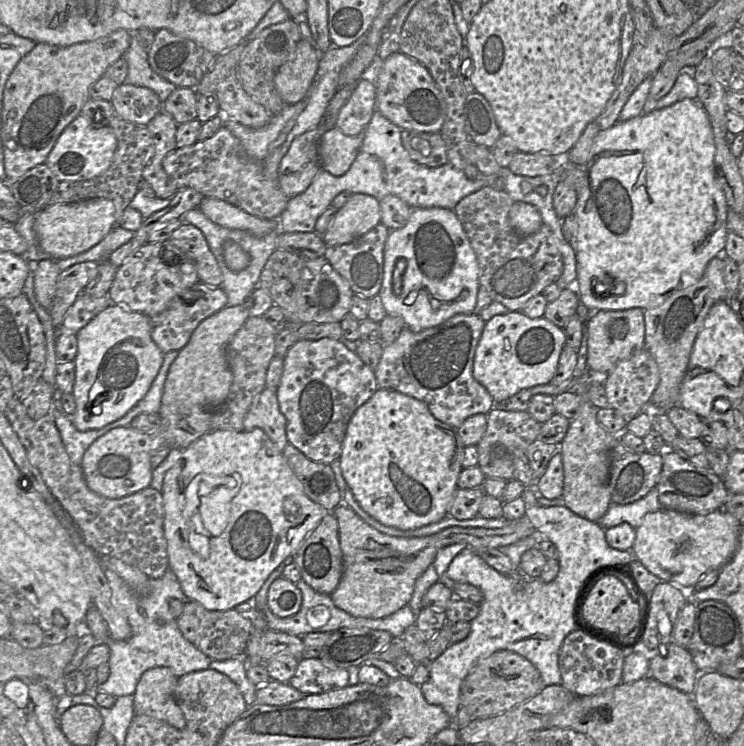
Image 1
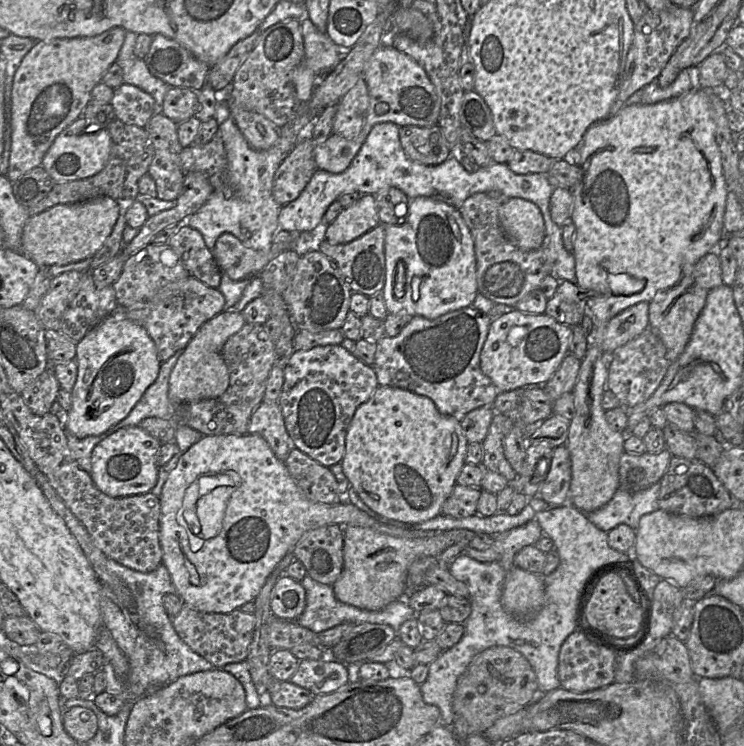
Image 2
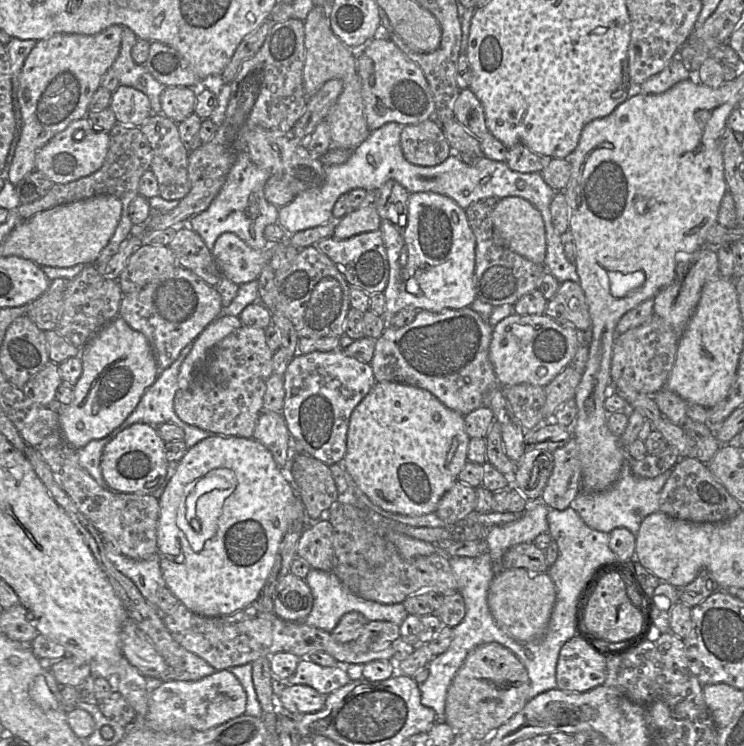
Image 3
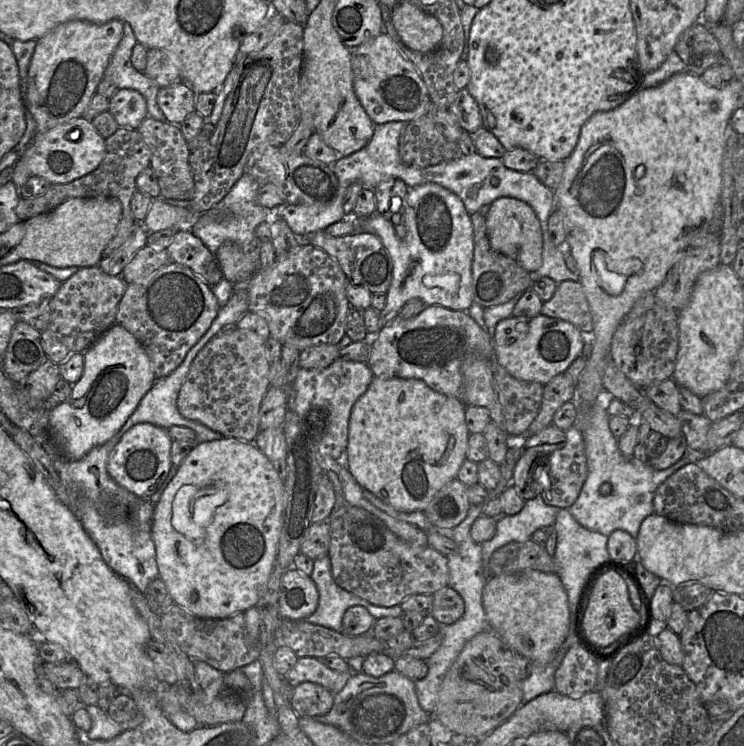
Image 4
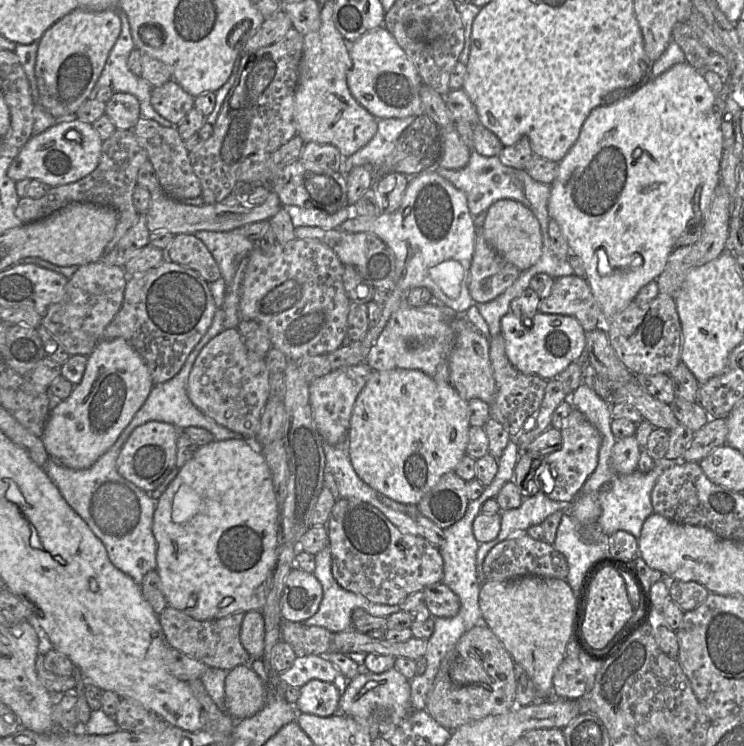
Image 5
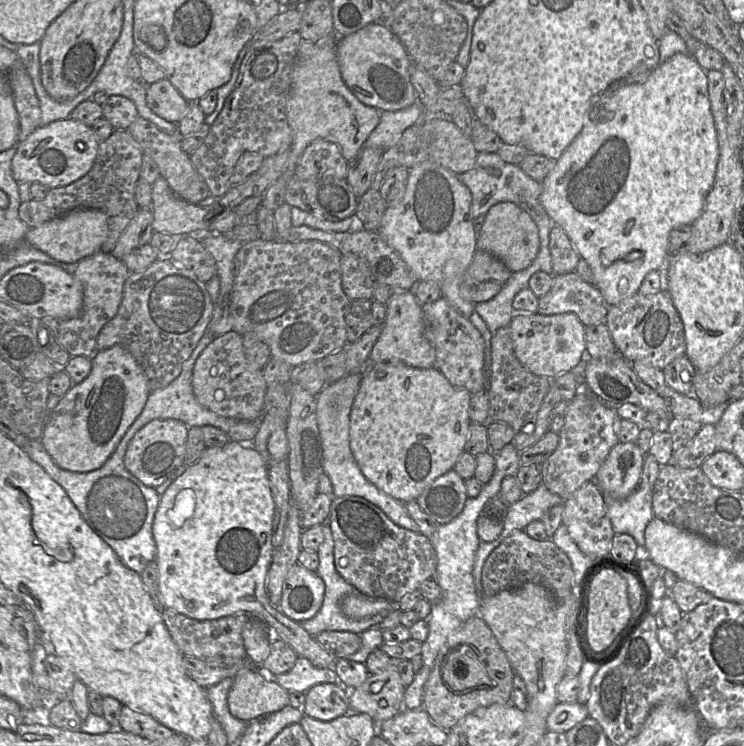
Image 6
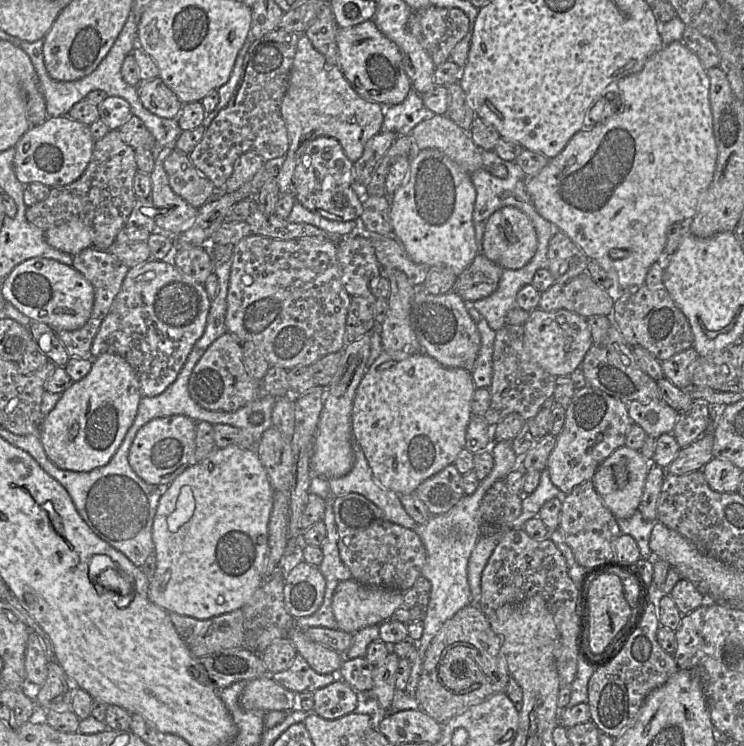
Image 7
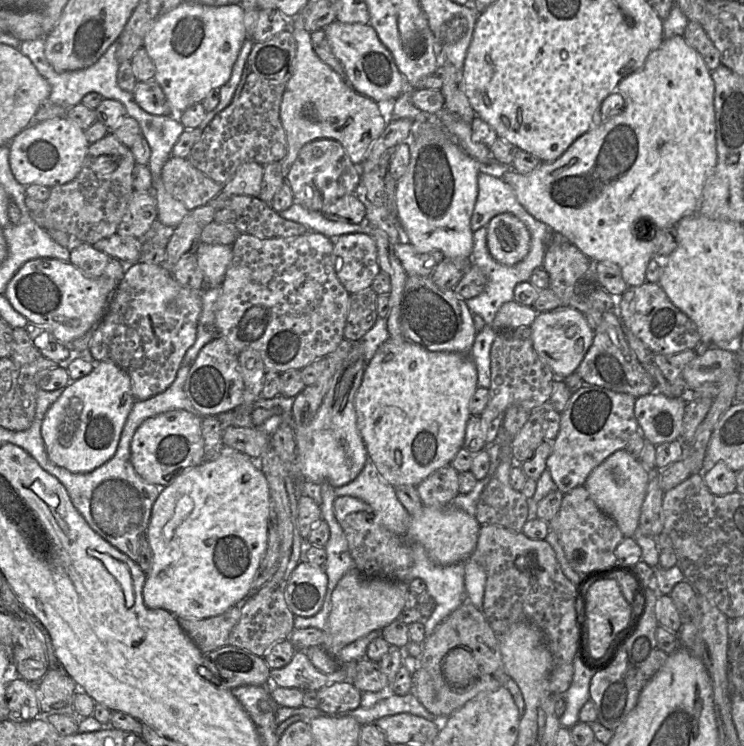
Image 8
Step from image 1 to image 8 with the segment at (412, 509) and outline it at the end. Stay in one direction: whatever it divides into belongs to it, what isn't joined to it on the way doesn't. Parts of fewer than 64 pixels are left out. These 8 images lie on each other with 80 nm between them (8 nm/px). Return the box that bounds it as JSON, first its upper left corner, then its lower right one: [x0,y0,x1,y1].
[354,338,477,486]

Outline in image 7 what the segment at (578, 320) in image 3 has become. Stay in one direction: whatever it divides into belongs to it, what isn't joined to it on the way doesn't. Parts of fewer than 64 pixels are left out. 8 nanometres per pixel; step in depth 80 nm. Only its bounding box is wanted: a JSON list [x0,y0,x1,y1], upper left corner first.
[538,272,614,318]

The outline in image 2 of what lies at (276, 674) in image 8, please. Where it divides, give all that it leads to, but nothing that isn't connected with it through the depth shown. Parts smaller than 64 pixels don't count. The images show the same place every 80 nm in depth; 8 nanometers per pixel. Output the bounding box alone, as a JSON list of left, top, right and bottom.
[290,658,349,695]

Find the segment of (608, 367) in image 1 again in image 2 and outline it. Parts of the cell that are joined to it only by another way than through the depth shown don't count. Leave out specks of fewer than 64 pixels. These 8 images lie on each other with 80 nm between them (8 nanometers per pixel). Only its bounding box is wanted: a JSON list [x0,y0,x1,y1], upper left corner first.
[601,302,649,355]

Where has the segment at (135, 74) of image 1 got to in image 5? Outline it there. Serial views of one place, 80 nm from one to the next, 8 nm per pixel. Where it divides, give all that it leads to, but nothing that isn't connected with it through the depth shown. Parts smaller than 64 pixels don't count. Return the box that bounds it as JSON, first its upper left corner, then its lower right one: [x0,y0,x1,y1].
[89,11,174,126]

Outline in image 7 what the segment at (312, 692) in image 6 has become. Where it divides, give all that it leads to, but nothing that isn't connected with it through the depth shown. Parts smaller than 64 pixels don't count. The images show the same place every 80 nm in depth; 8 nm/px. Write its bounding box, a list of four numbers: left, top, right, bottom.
[312,681,357,720]

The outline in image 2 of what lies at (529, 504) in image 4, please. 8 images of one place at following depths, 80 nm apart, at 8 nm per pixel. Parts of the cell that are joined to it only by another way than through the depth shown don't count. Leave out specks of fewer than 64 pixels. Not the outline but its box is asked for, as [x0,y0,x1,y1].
[478,518,543,572]

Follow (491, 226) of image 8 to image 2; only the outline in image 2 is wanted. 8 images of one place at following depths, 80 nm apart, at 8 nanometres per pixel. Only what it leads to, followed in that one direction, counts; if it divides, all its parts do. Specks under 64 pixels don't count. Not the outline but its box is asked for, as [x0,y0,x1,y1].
[499,198,545,251]

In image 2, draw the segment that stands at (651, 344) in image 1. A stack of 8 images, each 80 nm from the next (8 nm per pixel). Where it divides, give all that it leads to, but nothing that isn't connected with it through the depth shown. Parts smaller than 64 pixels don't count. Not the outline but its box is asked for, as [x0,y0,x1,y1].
[649,250,723,363]

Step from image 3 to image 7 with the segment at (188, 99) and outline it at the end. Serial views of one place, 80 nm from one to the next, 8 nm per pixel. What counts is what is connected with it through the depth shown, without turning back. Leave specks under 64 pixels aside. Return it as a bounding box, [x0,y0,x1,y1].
[137,78,184,119]

